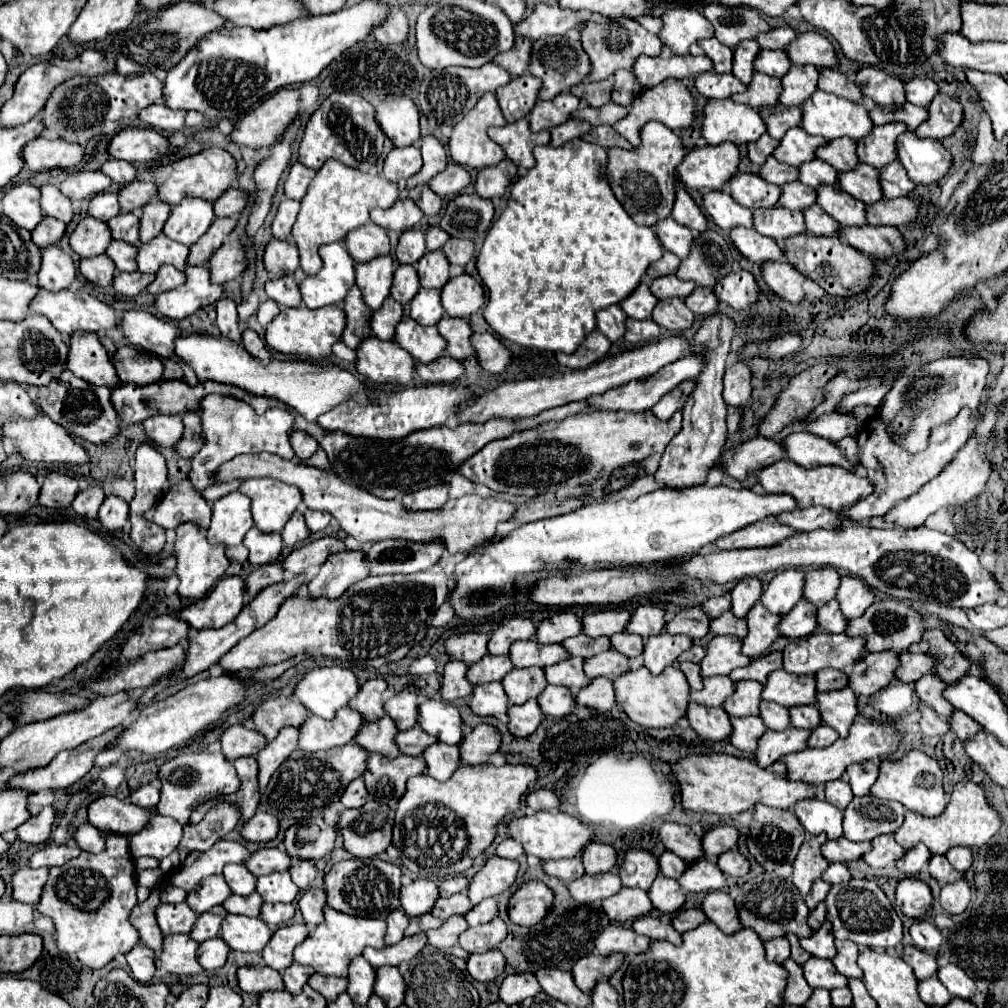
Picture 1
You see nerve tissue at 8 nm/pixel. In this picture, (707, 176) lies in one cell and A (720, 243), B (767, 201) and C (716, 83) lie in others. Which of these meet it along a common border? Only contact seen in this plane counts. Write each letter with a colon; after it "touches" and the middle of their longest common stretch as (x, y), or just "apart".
A: apart
B: touches (729, 179)
C: apart

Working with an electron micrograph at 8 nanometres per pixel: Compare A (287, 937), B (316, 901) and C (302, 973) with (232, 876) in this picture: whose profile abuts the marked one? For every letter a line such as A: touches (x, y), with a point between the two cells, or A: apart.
A: apart
B: apart
C: apart

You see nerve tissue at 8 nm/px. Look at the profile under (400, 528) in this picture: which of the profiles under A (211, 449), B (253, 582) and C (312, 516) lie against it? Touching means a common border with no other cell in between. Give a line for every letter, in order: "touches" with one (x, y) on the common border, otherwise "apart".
A: touches (249, 454)
B: apart
C: touches (320, 510)

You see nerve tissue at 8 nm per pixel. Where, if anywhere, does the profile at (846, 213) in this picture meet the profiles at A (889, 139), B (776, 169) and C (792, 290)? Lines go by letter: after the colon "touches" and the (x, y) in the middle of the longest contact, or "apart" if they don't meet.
A: apart
B: apart
C: apart

